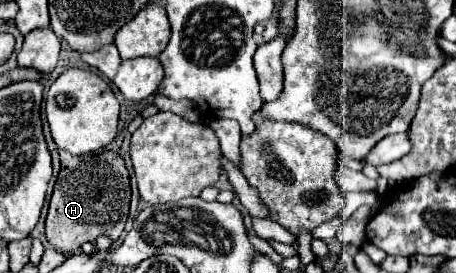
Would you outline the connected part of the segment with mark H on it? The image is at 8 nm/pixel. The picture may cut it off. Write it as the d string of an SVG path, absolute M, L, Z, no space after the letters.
M59 151L61 173L57 177L55 191L51 195L51 205L47 213L47 241L59 253L79 253L79 247L89 241L95 243L99 235L107 235L117 241L125 229L129 215L129 173L125 161L115 151L101 151L91 155L71 155Z

